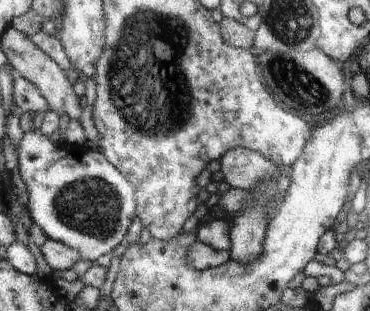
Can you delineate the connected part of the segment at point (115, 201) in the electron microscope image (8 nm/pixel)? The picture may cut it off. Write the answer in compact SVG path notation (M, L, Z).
M40 130L27 132L17 146L18 153L18 171L23 179L25 187L27 186L27 195L29 195L28 208L32 220L43 231L47 239L55 240L79 252L82 255L83 262L97 262L99 256L105 252L109 255L111 250L121 244L125 238L131 220L135 218L135 192L131 184L121 175L121 172L107 160L105 154L99 150L81 148L67 152L59 146L57 141L50 139L47 134Z

